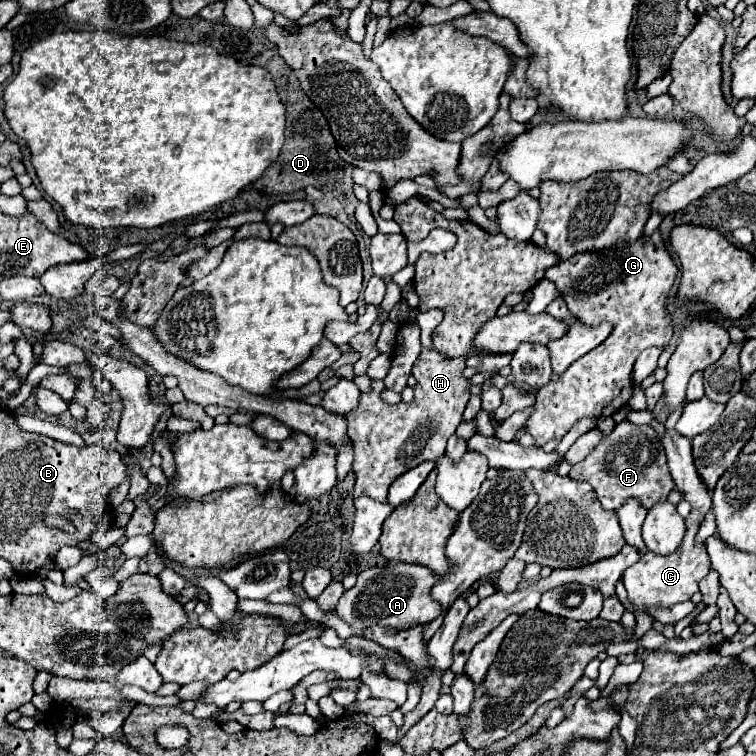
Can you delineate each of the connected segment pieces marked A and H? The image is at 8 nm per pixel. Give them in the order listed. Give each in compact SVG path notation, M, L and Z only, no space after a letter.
M390 562L386 568L370 568L358 574L358 582L352 590L346 590L338 602L338 616L354 630L362 630L370 624L412 628L428 624L442 614L442 604L430 596L432 586L440 582L430 568L420 564Z
M423 348L412 366L412 376L416 378L412 402L386 404L380 398L384 390L382 380L372 380L370 392L360 394L358 408L348 414L348 434L356 452L352 464L356 474L356 498L368 492L374 500L386 500L388 486L402 472L444 454L446 442L462 422L462 412L470 398L470 382L462 376L464 368L466 364L458 362L458 358L444 358Z

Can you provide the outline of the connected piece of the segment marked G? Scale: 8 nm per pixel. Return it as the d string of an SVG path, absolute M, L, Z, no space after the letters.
M654 230L652 236L640 236L634 242L618 242L612 248L604 250L592 250L592 252L580 252L578 256L572 256L554 268L548 268L544 278L554 282L556 288L562 292L568 310L584 324L600 324L600 322L610 322L614 326L612 334L594 350L590 350L586 356L578 358L562 376L558 382L550 382L544 388L538 390L536 394L536 404L530 420L526 422L526 432L534 436L538 446L544 446L552 438L562 438L572 424L578 418L584 416L612 416L628 402L630 390L632 390L632 366L638 354L648 348L648 346L658 346L664 348L668 340L672 338L672 314L668 312L668 294L676 278L676 264L670 258L666 244L660 236L660 230Z

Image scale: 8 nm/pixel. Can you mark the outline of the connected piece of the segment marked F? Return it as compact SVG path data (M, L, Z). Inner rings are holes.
M632 422L618 424L612 434L586 460L572 466L570 478L588 482L598 494L598 500L604 510L616 510L628 498L636 498L644 508L650 508L656 502L666 500L674 486L666 464L666 452L660 440L654 436L654 428L636 426ZM632 448L642 448L642 452L636 452L632 456Z

